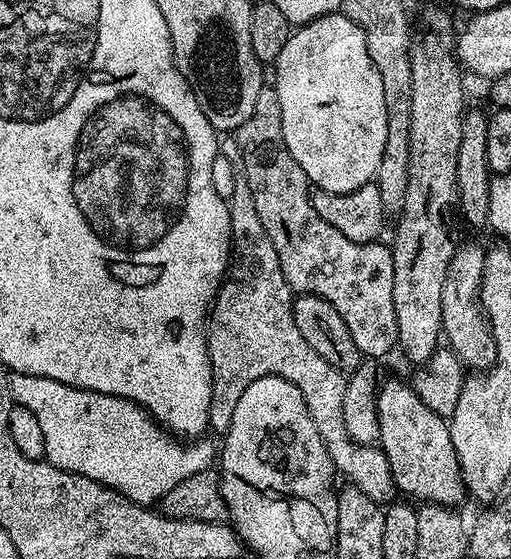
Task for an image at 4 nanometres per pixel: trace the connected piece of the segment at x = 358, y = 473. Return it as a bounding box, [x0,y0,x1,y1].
[207,137,398,505]

